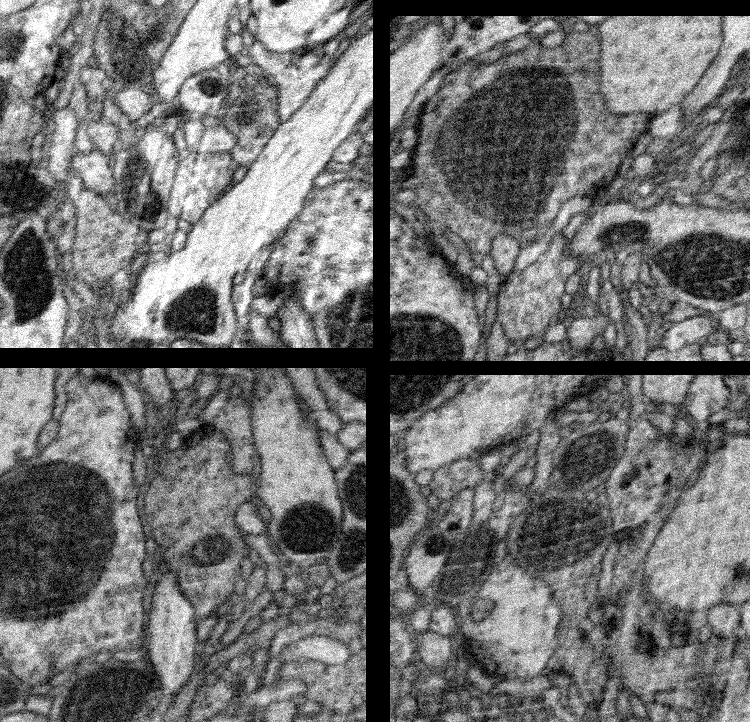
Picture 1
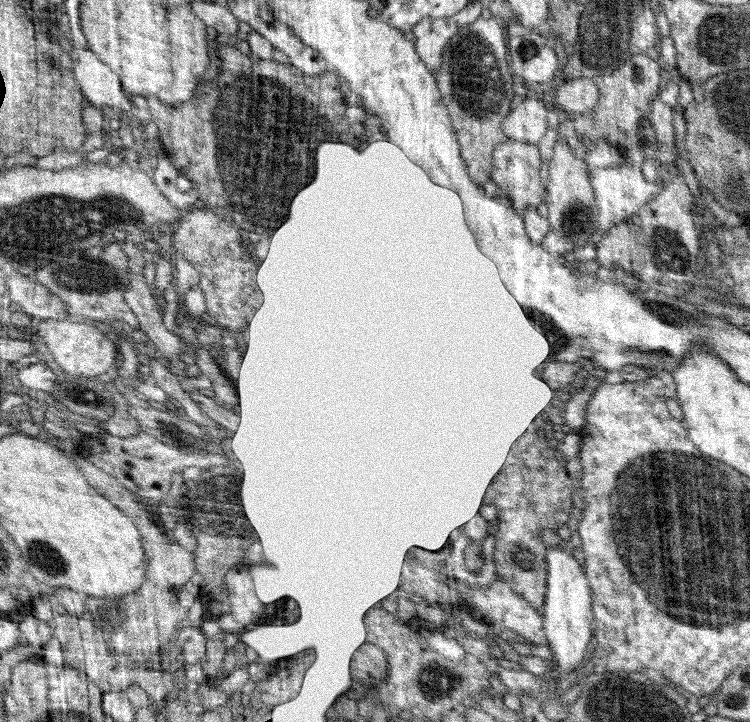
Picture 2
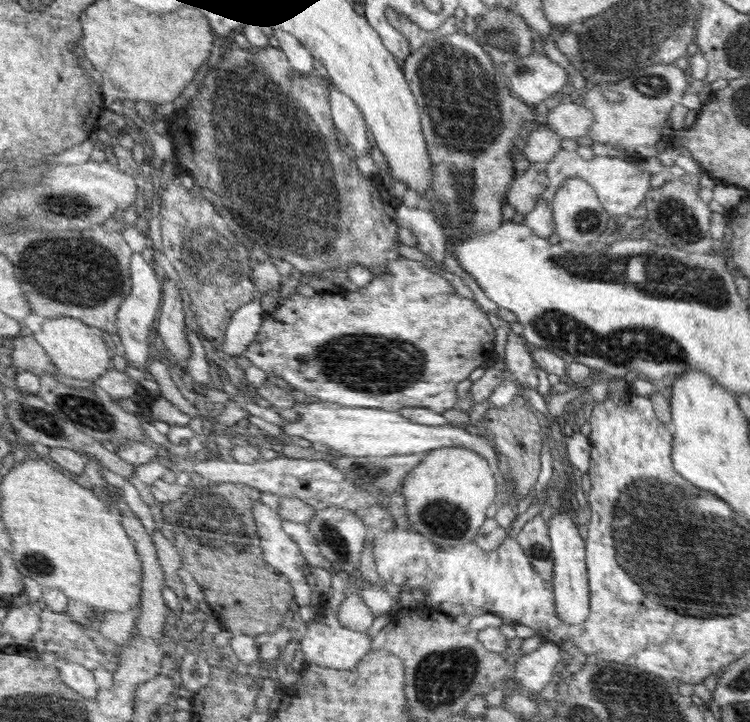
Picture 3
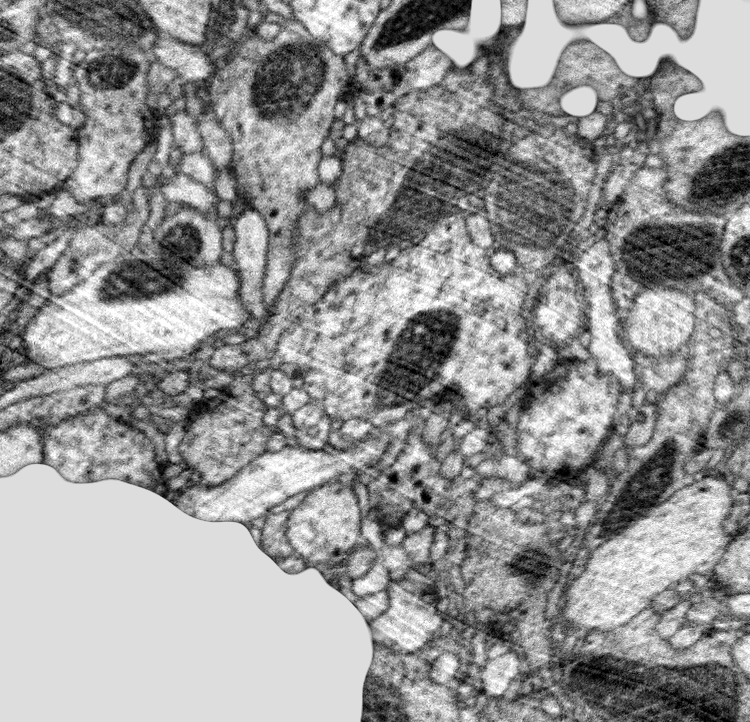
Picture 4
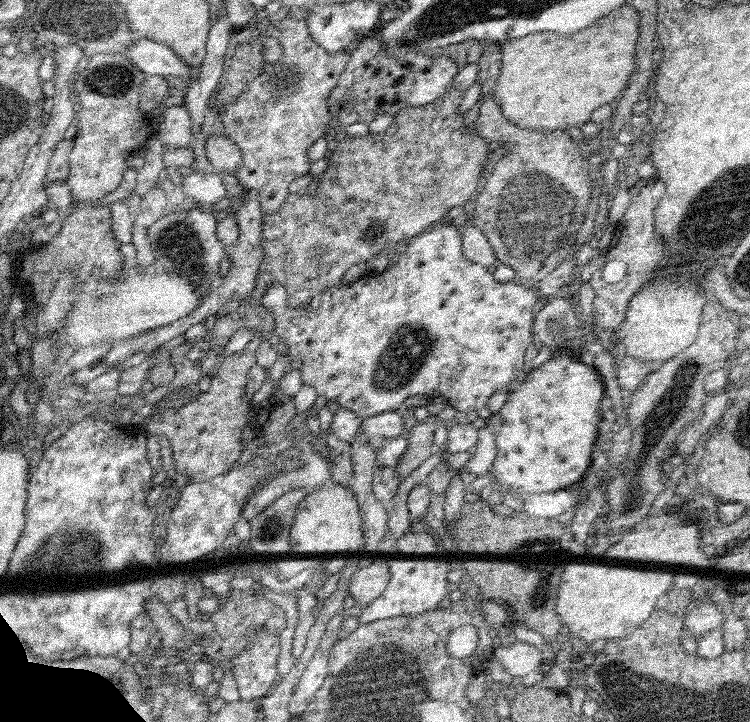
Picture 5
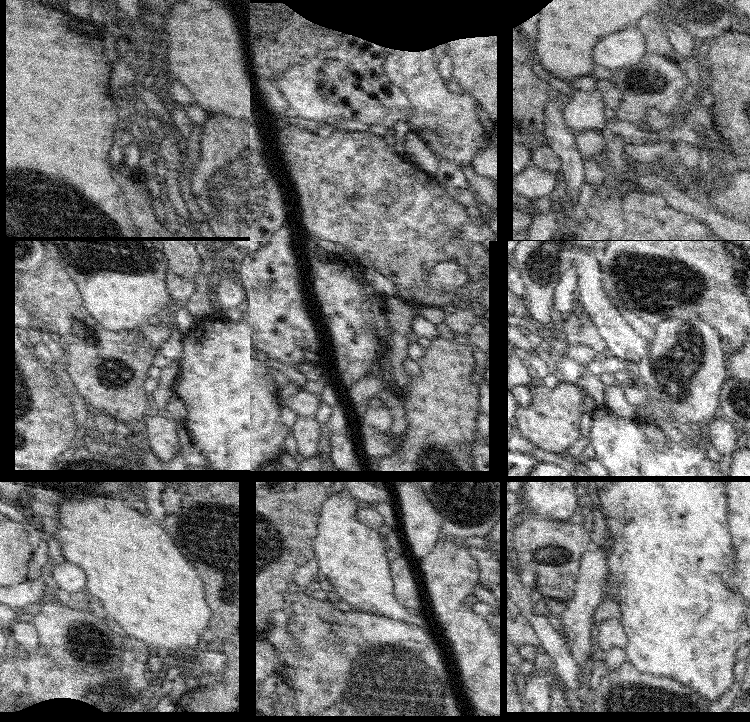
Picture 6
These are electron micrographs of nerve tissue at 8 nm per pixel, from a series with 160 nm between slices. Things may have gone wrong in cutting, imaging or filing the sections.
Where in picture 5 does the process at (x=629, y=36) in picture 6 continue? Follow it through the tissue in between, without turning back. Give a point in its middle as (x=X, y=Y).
(x=154, y=59)

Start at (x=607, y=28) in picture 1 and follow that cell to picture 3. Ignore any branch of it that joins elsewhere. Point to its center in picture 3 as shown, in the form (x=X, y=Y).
(x=141, y=54)

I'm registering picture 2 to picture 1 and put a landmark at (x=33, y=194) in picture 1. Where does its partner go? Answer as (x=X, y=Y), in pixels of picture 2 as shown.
(x=702, y=208)

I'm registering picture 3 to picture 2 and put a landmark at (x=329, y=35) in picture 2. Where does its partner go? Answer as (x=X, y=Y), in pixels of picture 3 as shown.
(x=312, y=26)

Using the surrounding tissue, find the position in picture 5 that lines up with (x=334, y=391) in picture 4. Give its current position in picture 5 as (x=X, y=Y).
(x=325, y=384)

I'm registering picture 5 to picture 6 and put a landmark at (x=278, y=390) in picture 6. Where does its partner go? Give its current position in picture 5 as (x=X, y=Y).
(x=481, y=417)

